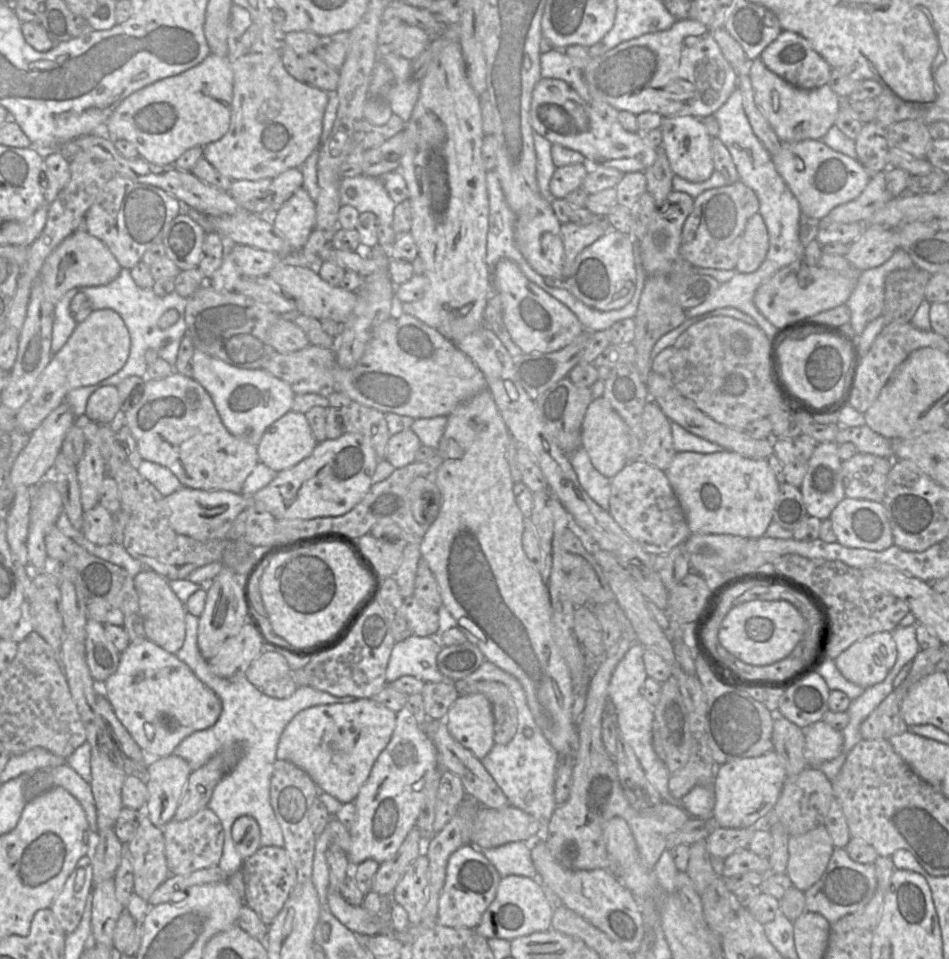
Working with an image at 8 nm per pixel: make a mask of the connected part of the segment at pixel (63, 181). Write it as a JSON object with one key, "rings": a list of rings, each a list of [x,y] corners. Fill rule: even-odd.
{"rings":[[[60,151],[47,155],[45,160],[45,180],[43,183],[43,194],[48,206],[52,204],[59,193],[67,185],[71,177],[70,160]]]}

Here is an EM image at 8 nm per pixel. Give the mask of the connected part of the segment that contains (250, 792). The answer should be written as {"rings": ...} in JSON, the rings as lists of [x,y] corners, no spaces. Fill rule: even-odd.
{"rings":[[[186,611],[184,621],[184,643],[175,655],[191,669],[199,680],[215,692],[221,700],[222,710],[219,718],[211,727],[191,733],[179,743],[173,754],[184,758],[191,770],[195,770],[221,750],[235,746],[240,748],[236,764],[215,786],[207,805],[222,823],[224,842],[218,866],[229,877],[241,869],[244,861],[237,852],[231,835],[232,825],[238,817],[248,815],[256,820],[260,829],[261,846],[284,846],[282,830],[270,803],[270,779],[276,761],[279,738],[286,725],[304,709],[316,705],[351,703],[357,698],[354,696],[337,697],[311,686],[297,686],[291,696],[278,699],[265,695],[261,689],[249,682],[245,675],[230,679],[218,677],[210,670],[208,661],[202,656],[197,645],[199,618]]]}

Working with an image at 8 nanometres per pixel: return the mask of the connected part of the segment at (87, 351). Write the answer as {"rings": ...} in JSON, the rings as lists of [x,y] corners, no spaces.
{"rings":[[[111,309],[94,310],[83,322],[77,324],[65,345],[52,356],[50,363],[33,388],[29,399],[16,412],[15,420],[17,430],[31,434],[53,410],[65,401],[70,391],[95,385],[116,374],[125,365],[129,353],[130,335],[119,314]]]}

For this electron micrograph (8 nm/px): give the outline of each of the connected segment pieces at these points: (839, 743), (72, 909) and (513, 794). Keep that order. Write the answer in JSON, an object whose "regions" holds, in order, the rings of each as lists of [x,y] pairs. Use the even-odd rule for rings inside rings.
{"regions":[[[[823,720],[809,726],[805,735],[804,758],[808,767],[819,767],[836,758],[843,750],[842,731],[836,730]]],[[[82,856],[49,908],[65,934],[73,932],[81,921],[88,895],[92,891],[92,879],[92,861],[89,856]],[[81,868],[85,870],[84,885],[75,891],[75,879]]],[[[484,660],[480,667],[463,680],[454,683],[461,695],[468,683],[477,681],[500,682],[509,689],[517,709],[517,729],[507,744],[494,744],[490,752],[481,759],[481,763],[503,791],[510,805],[534,816],[541,822],[548,822],[556,808],[554,787],[556,769],[560,756],[550,745],[536,724],[527,704],[525,691],[521,683],[490,661]]]]}

